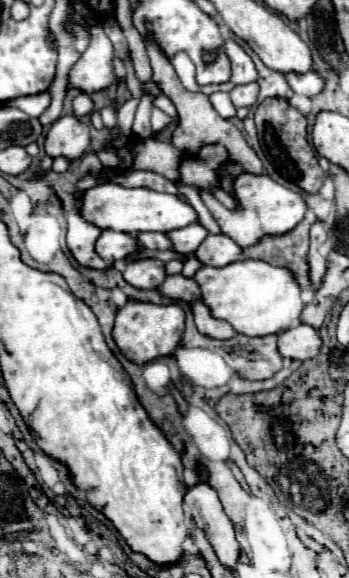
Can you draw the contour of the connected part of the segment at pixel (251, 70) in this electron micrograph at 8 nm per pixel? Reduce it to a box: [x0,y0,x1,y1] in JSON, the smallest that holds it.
[205,39,259,94]

